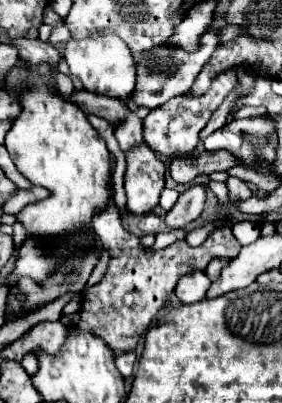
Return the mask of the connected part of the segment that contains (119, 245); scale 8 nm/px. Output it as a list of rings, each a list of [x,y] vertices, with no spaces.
[[[114,203],[106,213],[94,217],[94,231],[100,243],[110,253],[110,263],[104,277],[88,289],[88,303],[82,303],[78,315],[78,329],[92,331],[102,337],[106,345],[116,351],[134,351],[138,339],[148,329],[154,315],[160,311],[164,301],[172,295],[178,279],[192,271],[204,271],[214,257],[234,259],[242,245],[232,235],[232,229],[216,229],[200,247],[190,247],[186,241],[176,241],[166,249],[148,249],[132,233],[126,233],[120,225],[120,215]]]

